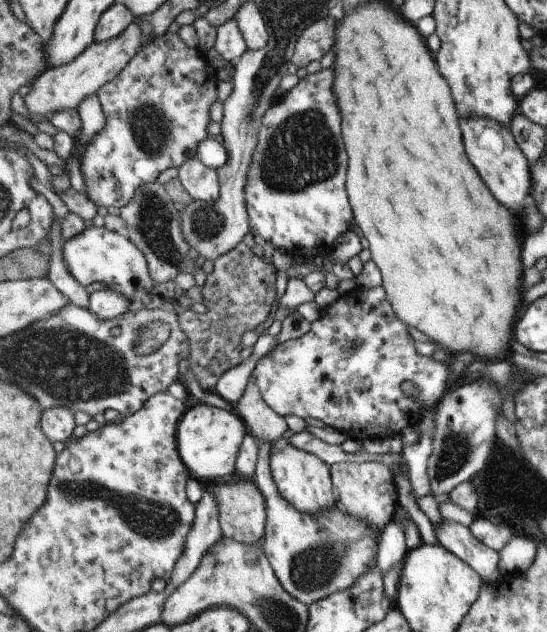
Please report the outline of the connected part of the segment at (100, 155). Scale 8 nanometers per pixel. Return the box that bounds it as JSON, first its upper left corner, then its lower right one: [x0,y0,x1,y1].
[81,32,218,209]

